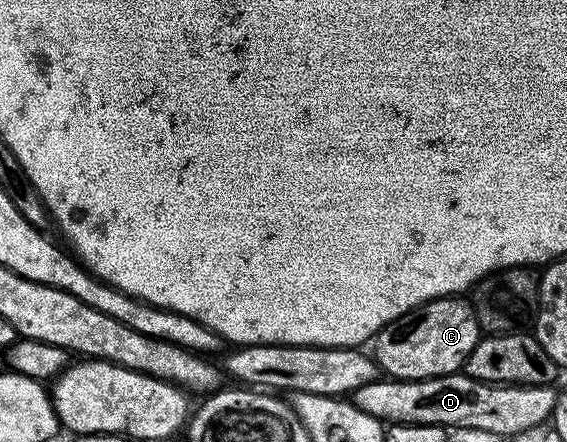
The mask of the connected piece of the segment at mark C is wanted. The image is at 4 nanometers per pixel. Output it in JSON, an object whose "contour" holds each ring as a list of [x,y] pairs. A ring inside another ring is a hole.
{"contour":[[[445,297],[431,299],[414,311],[397,319],[394,323],[387,323],[374,336],[376,355],[374,362],[385,376],[393,379],[433,379],[439,375],[455,375],[463,368],[464,362],[474,353],[474,349],[482,338],[482,328],[476,316],[475,306],[468,303],[464,297]]]}

